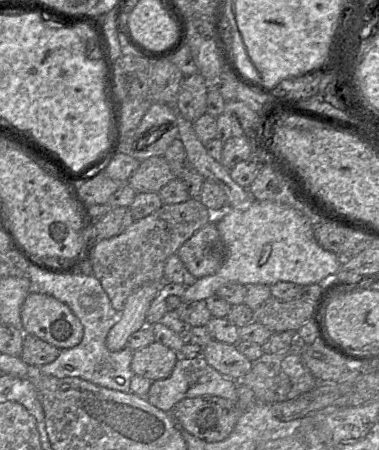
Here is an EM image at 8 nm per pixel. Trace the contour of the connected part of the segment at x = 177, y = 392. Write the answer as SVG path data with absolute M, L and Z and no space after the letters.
M179 357L170 376L165 379L152 381L146 399L156 408L170 413L175 405L185 398L219 396L230 401L236 401L237 386L238 383L235 380L220 374L207 363L204 357Z

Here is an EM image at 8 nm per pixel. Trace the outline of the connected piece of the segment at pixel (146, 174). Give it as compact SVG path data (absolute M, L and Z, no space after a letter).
M152 156L140 161L126 184L136 193L159 193L173 179L174 174L164 156Z

